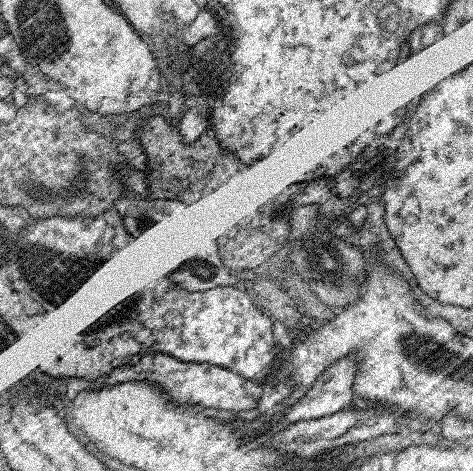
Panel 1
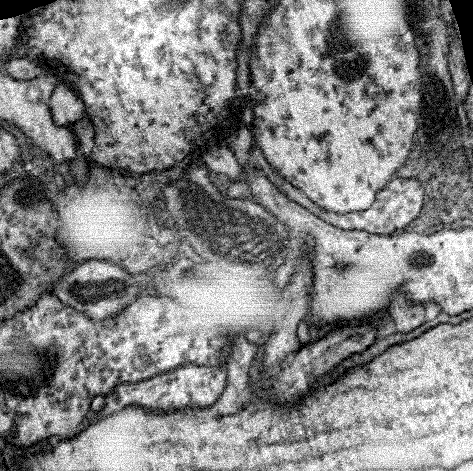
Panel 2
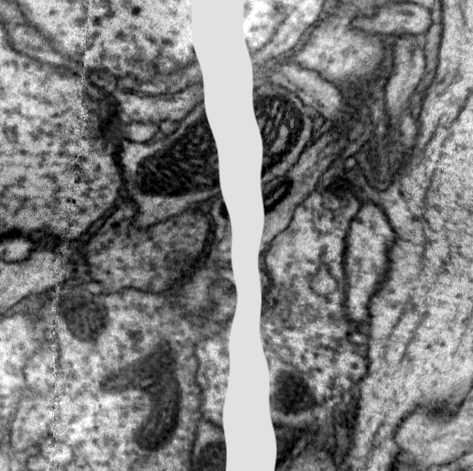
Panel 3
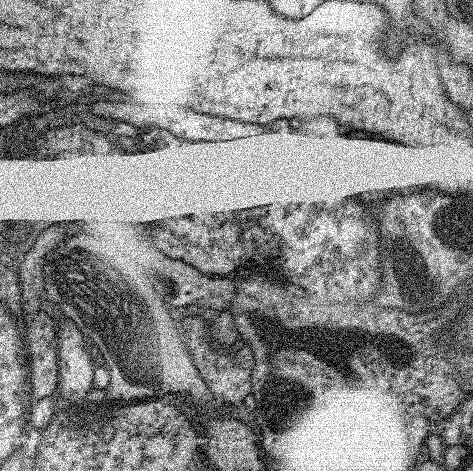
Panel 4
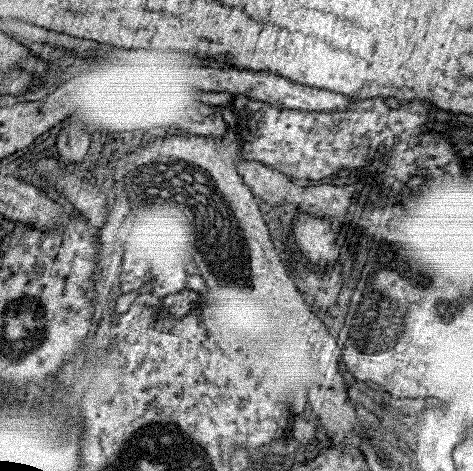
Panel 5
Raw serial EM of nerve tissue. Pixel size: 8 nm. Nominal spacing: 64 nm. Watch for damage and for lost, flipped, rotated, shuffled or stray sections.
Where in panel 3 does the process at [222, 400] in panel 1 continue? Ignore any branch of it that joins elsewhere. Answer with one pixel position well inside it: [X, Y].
[369, 234]

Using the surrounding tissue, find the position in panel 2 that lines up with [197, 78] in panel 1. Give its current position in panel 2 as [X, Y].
[60, 132]

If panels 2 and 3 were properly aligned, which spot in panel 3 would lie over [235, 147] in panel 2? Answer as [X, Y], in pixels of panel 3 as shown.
[131, 112]

